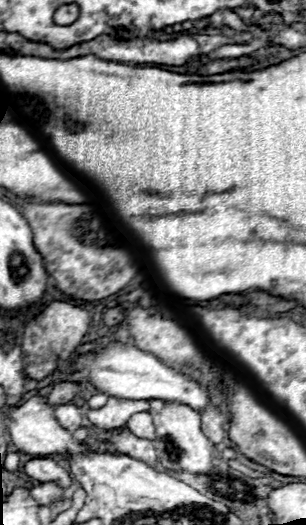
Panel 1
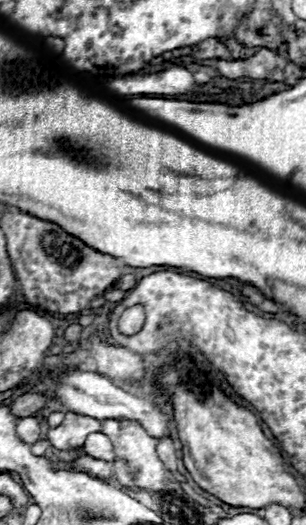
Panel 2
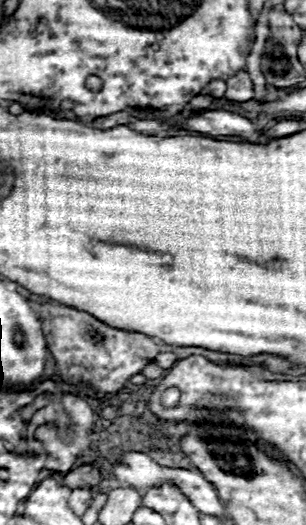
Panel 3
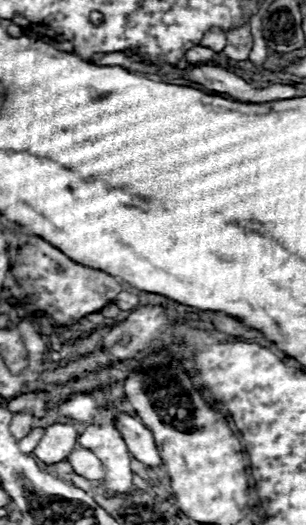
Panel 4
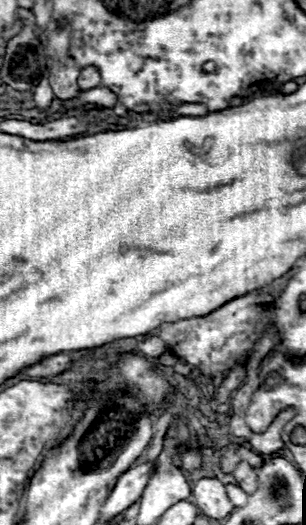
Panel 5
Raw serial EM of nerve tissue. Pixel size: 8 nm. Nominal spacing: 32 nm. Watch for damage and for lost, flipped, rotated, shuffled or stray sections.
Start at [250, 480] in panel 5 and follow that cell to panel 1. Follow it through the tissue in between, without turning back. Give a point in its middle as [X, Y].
[70, 415]

